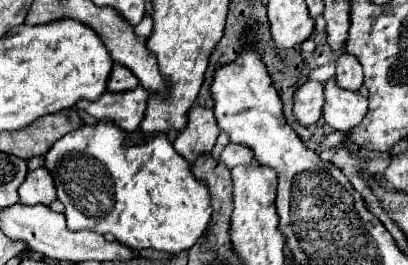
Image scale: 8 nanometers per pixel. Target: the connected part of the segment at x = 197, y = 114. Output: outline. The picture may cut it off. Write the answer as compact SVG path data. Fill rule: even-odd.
M195 104L189 112L187 128L179 132L173 146L189 164L193 164L197 156L211 152L219 132L221 130L217 126L213 110Z

